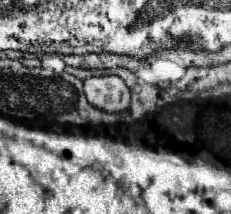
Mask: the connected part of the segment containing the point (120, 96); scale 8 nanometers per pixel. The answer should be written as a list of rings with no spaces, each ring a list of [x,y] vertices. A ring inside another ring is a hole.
[[[116,75],[86,79],[84,93],[88,103],[100,111],[122,113],[130,109],[130,91],[126,83]]]

